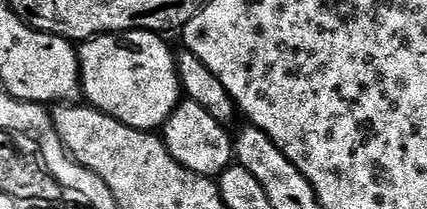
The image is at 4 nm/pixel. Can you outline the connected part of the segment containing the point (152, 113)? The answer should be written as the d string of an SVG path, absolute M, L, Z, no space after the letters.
M131 29L120 36L102 35L80 42L81 92L84 100L132 129L160 130L183 97L181 79L177 76L177 58L174 50L169 50L168 43L161 37L164 36L152 29Z

